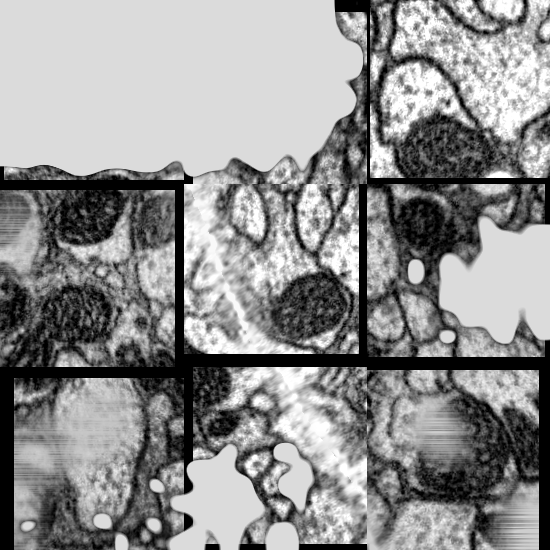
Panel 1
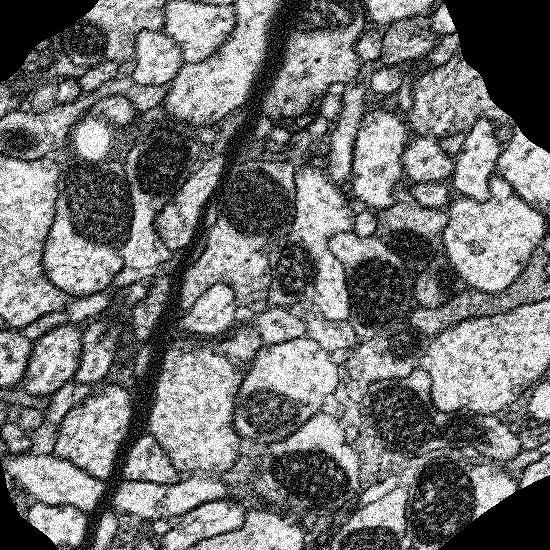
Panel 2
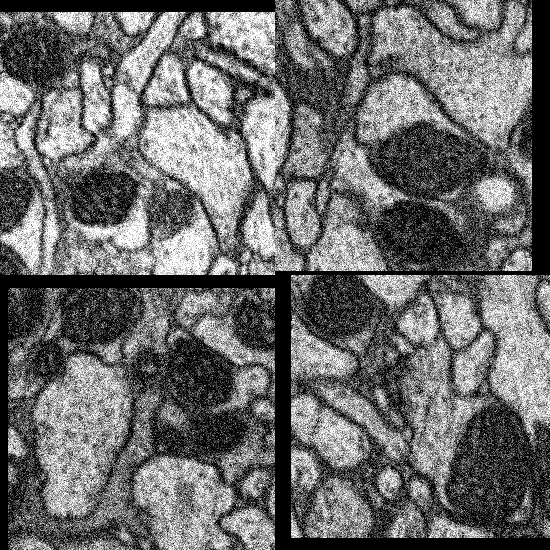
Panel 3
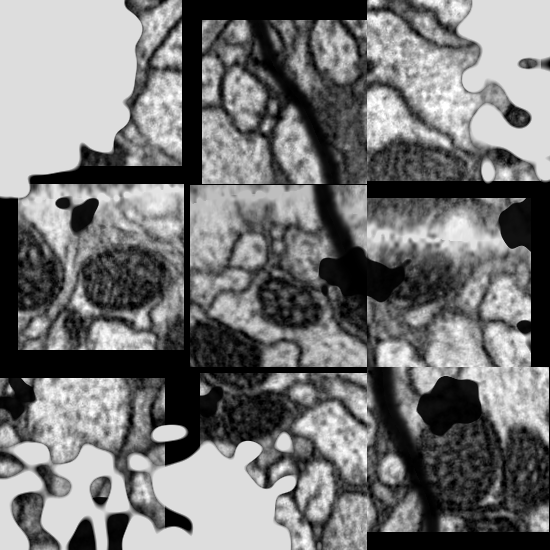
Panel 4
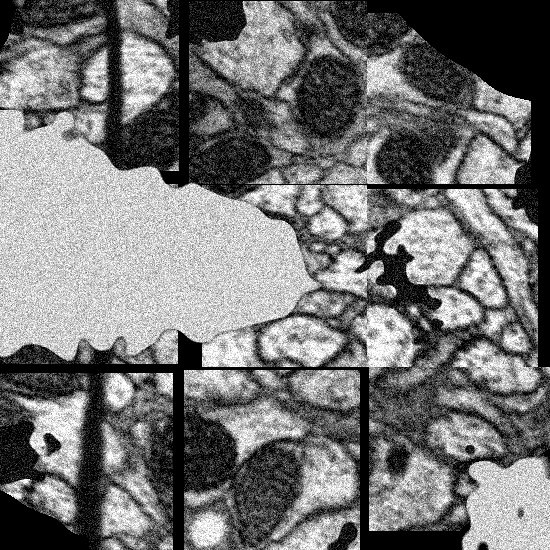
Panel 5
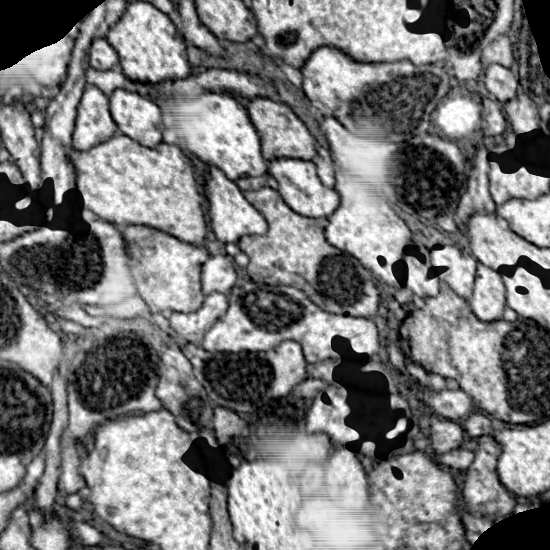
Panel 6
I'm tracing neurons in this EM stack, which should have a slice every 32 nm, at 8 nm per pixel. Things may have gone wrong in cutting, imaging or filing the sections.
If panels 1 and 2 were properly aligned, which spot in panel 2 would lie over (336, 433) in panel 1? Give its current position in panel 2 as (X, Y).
(365, 124)

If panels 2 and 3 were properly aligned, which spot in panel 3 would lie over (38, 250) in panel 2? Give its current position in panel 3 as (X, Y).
(429, 81)

